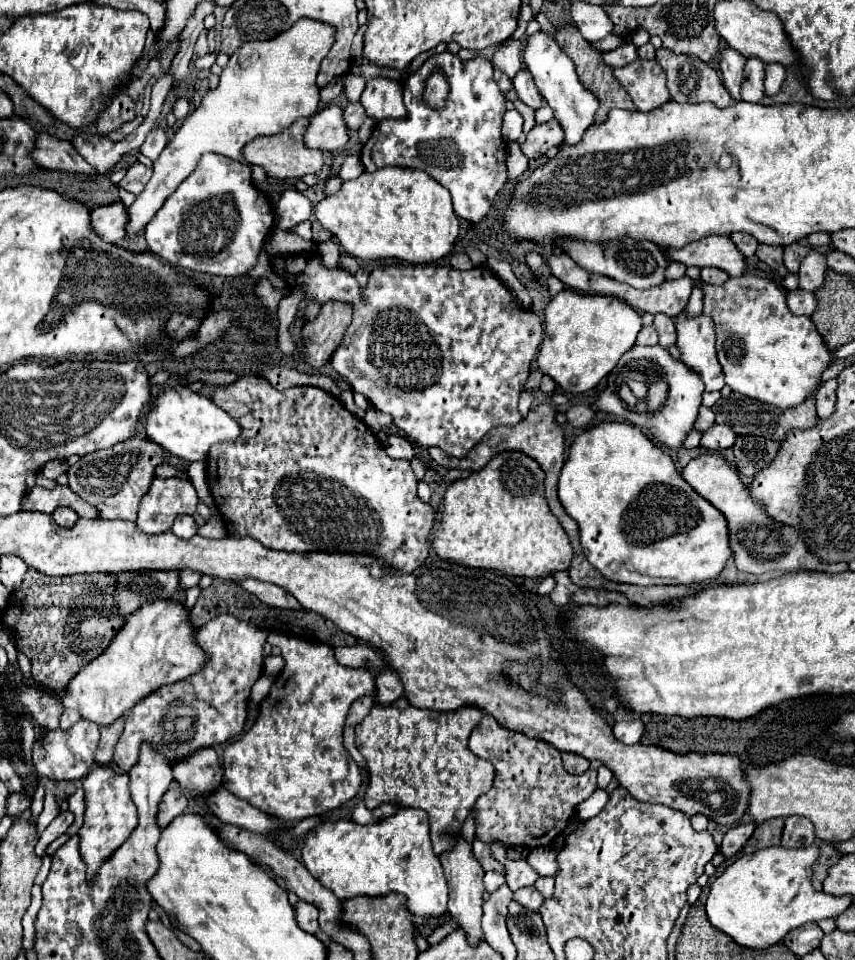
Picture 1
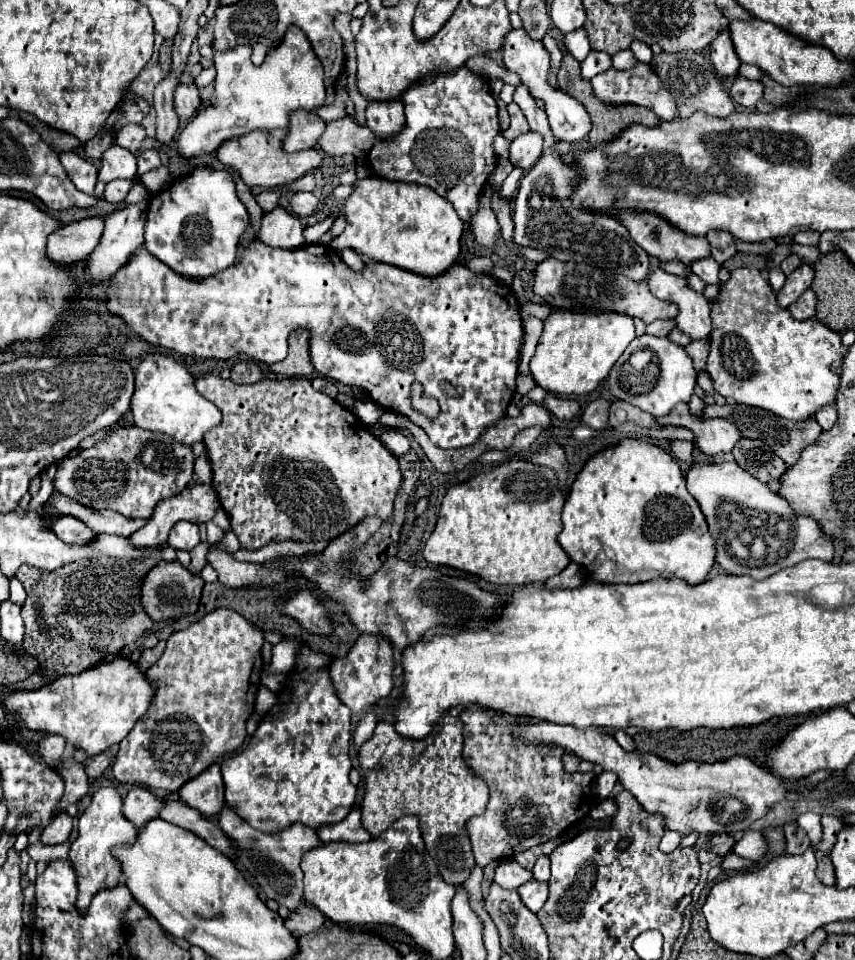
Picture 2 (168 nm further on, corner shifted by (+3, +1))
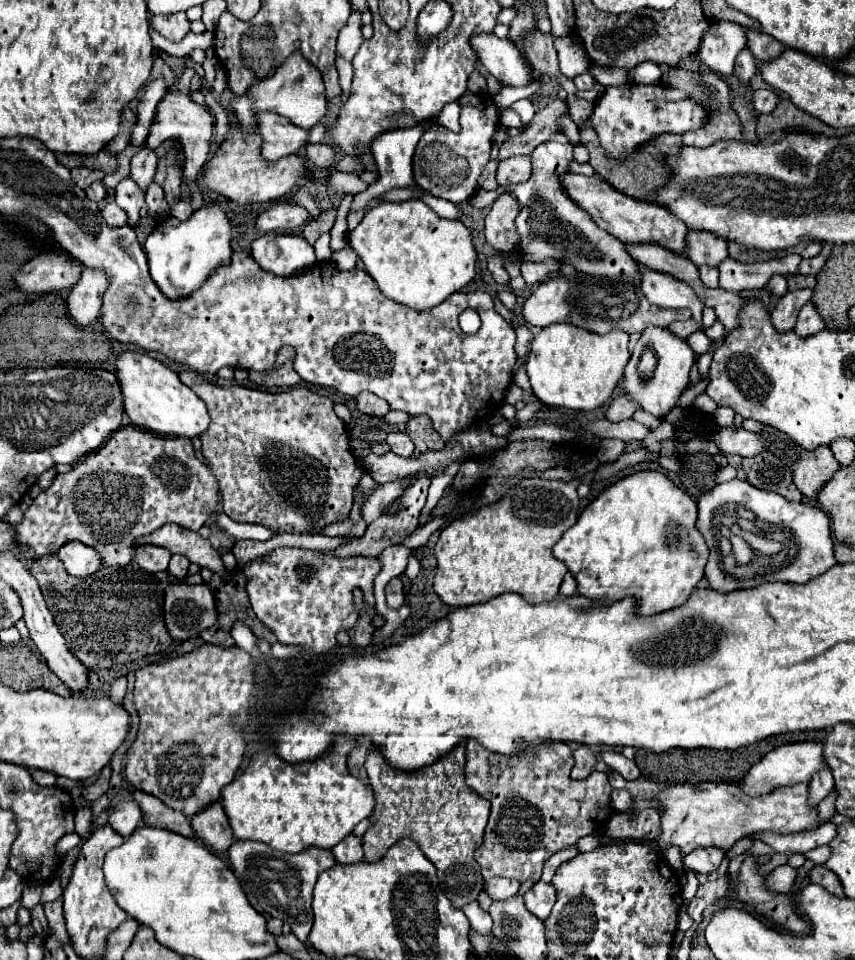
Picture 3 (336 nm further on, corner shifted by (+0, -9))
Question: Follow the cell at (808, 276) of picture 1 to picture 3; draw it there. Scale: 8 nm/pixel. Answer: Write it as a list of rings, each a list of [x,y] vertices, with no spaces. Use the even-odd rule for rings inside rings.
[[[809,288],[785,294],[777,302],[775,310],[771,312],[771,320],[773,320],[775,330],[777,332],[789,332],[789,330],[793,330],[795,320],[797,320],[797,314],[799,314],[799,308],[803,304],[807,304],[809,300],[811,300],[811,290]]]

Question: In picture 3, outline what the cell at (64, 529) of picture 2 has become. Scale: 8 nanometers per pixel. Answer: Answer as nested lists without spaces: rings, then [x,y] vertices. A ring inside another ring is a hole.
[[[77,542],[65,544],[59,548],[57,556],[63,562],[65,570],[75,578],[91,576],[101,568],[101,558],[97,556],[97,552],[93,552],[93,548],[85,544],[77,544]]]

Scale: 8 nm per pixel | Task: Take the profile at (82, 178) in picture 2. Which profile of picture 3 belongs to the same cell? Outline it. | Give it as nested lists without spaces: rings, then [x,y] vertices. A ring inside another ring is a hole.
[[[93,182],[93,184],[85,190],[85,194],[87,194],[87,198],[89,198],[89,200],[99,202],[99,200],[103,200],[103,198],[105,198],[107,190],[105,190],[105,186],[103,186],[101,182]]]

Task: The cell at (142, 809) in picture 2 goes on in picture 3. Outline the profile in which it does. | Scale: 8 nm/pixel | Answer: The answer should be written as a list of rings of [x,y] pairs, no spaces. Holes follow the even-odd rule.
[[[133,800],[129,802],[119,802],[117,806],[113,806],[109,810],[109,816],[107,816],[107,822],[109,826],[121,834],[123,838],[129,838],[131,832],[141,826],[141,810],[137,808],[137,804],[133,804]]]

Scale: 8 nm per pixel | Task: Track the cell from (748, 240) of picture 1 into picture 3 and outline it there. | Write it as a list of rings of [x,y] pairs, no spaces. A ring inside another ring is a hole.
[[[689,230],[685,236],[685,256],[695,266],[717,266],[729,256],[727,242],[705,230]]]

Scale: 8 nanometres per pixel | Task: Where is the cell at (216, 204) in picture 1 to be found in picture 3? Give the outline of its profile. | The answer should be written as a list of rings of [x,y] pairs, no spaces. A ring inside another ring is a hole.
[[[209,204],[193,212],[185,222],[165,218],[145,242],[149,274],[157,288],[171,300],[193,294],[207,276],[231,258],[231,224],[217,204]]]

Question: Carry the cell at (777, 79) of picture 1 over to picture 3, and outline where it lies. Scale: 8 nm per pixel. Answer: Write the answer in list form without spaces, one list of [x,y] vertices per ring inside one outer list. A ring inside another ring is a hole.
[[[743,48],[743,52],[737,56],[737,62],[735,62],[735,74],[739,76],[739,80],[749,82],[751,76],[755,74],[755,70],[757,70],[755,56],[747,48]]]

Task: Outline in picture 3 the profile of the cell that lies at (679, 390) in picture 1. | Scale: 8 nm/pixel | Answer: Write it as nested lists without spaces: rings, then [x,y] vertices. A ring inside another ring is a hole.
[[[647,324],[645,330],[641,332],[641,338],[635,346],[635,352],[631,354],[629,364],[625,368],[625,376],[623,376],[625,394],[631,400],[635,400],[649,414],[663,418],[665,416],[665,402],[677,402],[681,396],[681,390],[685,390],[685,386],[689,384],[689,370],[691,370],[693,362],[695,362],[695,352],[687,344],[687,340],[675,336],[669,328],[657,328],[653,324]],[[645,350],[651,350],[657,358],[657,366],[655,366],[653,374],[647,378],[643,378],[637,370],[639,358]]]

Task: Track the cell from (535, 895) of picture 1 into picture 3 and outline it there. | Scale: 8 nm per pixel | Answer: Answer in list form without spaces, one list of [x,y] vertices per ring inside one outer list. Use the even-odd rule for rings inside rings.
[[[537,882],[525,892],[525,904],[531,914],[535,914],[539,920],[545,920],[551,914],[551,908],[555,904],[555,888],[547,882]]]

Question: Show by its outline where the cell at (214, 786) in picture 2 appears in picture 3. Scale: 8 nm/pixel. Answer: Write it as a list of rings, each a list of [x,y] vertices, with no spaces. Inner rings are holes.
[[[219,802],[207,806],[203,812],[195,814],[191,818],[191,826],[195,836],[209,846],[215,852],[227,852],[227,848],[235,842],[233,830],[229,828],[227,816],[223,812],[223,808],[219,806]]]

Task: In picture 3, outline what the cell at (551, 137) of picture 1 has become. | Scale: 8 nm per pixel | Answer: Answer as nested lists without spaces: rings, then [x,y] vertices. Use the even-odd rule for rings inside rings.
[[[513,156],[503,160],[497,168],[497,184],[501,188],[511,188],[519,182],[527,182],[531,176],[531,160],[529,156]]]

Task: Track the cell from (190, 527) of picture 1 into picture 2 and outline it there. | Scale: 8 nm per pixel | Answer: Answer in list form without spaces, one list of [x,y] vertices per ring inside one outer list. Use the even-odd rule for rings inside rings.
[[[182,520],[182,522],[176,522],[174,528],[170,530],[168,544],[176,550],[192,550],[198,542],[200,542],[200,534],[194,522]]]

